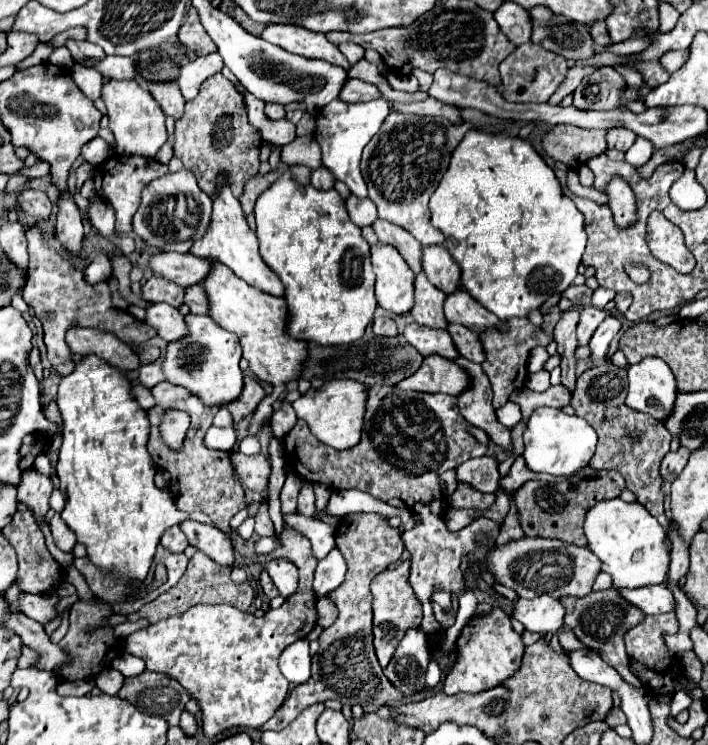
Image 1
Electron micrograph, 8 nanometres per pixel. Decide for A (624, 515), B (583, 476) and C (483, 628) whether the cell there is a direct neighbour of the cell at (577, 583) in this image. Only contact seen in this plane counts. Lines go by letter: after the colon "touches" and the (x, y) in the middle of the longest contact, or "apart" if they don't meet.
A: touches (595, 555)
B: touches (555, 538)
C: apart

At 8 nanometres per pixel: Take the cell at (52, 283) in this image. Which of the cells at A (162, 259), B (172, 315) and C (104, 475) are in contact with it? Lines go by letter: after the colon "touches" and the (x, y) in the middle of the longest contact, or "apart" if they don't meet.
A: apart
B: touches (150, 327)
C: touches (71, 372)

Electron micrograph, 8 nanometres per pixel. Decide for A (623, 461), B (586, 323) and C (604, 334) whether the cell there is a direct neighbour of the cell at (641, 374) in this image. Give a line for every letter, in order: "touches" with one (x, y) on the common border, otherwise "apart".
A: touches (642, 412)
B: apart
C: apart

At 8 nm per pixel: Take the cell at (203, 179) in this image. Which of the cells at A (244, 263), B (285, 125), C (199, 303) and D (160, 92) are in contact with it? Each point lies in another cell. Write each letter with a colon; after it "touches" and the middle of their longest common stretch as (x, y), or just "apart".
A: touches (227, 181)
B: touches (248, 120)
C: apart
D: touches (182, 111)

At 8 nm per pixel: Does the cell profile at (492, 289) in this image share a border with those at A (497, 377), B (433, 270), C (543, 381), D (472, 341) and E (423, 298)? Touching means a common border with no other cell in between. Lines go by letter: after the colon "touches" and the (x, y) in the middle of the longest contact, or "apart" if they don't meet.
A: touches (516, 317)
B: touches (455, 263)
C: apart
D: apart
E: apart

